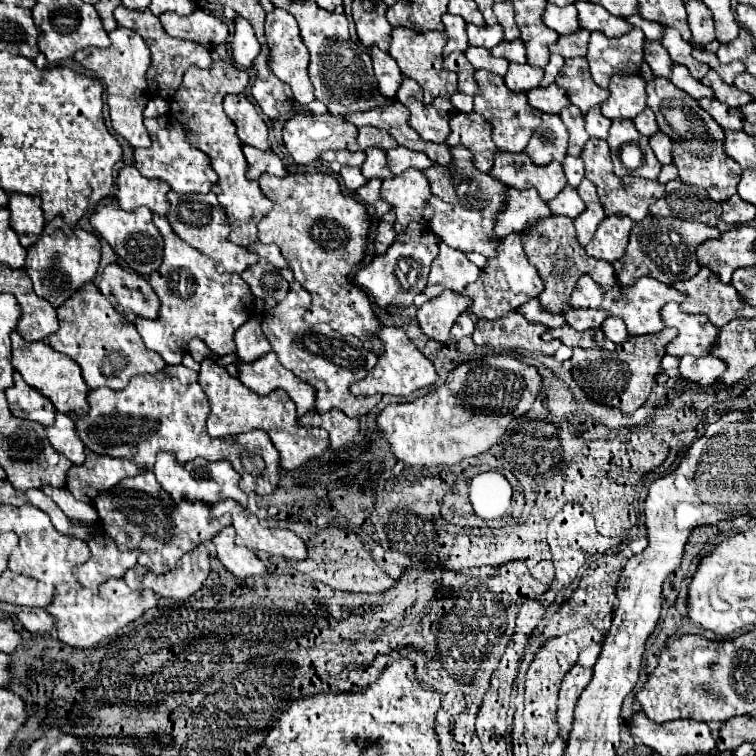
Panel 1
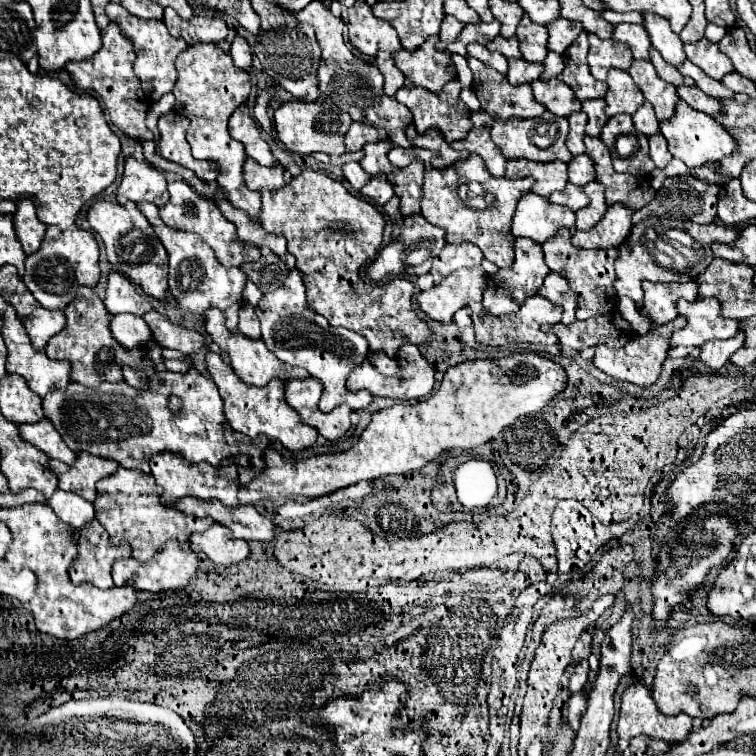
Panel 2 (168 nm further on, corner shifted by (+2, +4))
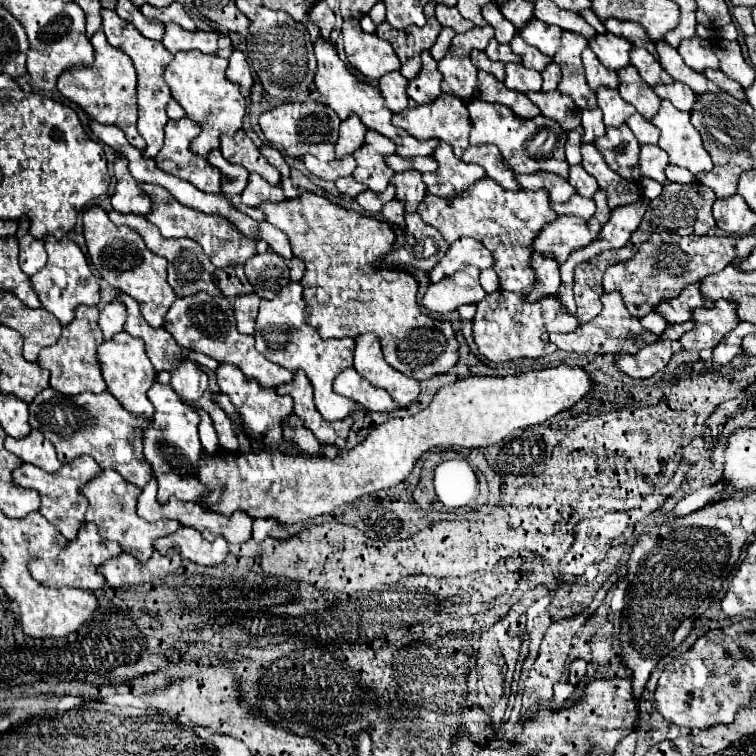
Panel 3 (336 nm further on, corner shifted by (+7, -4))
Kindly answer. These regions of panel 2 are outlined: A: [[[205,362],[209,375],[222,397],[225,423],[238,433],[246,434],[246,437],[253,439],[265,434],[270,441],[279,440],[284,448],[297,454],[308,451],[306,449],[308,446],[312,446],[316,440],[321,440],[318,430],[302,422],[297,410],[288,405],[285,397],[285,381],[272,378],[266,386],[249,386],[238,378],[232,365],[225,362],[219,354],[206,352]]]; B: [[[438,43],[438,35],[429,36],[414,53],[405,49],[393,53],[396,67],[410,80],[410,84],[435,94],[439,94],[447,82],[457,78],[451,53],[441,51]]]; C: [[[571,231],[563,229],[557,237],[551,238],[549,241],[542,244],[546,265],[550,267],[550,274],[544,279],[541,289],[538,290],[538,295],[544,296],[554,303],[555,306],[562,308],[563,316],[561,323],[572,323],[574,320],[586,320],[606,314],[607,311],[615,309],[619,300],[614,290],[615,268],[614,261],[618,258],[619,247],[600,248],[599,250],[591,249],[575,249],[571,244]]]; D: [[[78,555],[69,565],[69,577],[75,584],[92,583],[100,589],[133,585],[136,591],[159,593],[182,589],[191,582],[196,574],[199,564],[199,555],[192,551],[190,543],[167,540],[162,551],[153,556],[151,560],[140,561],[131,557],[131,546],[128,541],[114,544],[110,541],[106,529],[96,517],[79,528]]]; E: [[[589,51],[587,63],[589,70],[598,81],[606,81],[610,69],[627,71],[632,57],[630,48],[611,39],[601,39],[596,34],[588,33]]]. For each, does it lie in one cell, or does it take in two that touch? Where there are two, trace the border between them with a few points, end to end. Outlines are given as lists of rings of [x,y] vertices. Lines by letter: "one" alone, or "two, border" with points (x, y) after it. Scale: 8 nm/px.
A: one
B: one
C: two, border (550, 271), (560, 273), (567, 280), (572, 292), (576, 296), (576, 318)
D: two, border (130, 557), (119, 557), (111, 566), (110, 575), (114, 584)
E: one

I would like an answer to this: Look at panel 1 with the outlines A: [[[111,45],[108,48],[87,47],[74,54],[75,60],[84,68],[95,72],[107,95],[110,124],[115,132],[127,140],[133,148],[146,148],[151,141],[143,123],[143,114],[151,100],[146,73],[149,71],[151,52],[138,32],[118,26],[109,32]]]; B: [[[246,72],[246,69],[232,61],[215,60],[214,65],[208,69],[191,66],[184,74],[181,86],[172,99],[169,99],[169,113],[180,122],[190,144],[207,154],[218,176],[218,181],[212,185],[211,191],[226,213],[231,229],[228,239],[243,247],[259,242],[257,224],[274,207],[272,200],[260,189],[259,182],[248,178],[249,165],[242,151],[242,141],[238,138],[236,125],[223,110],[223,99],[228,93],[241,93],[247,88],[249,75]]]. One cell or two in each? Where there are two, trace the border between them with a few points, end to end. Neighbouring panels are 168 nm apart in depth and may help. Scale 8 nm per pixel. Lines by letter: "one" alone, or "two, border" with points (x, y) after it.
A: one
B: one

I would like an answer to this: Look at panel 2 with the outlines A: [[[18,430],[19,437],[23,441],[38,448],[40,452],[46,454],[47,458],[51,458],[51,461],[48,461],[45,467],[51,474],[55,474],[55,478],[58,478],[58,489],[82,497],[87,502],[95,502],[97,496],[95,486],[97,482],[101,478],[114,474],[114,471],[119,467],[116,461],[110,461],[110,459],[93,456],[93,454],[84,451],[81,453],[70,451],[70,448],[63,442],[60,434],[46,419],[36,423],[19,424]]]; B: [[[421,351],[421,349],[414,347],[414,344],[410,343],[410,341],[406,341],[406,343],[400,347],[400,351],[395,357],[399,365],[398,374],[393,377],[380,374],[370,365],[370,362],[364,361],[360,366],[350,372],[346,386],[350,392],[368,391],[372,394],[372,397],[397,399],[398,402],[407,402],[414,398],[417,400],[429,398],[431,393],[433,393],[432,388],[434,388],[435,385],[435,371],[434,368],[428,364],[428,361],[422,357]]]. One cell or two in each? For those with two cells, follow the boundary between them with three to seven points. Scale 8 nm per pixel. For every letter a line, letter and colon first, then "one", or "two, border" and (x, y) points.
A: two, border (77, 453), (75, 460), (70, 464), (58, 459), (51, 459)
B: one

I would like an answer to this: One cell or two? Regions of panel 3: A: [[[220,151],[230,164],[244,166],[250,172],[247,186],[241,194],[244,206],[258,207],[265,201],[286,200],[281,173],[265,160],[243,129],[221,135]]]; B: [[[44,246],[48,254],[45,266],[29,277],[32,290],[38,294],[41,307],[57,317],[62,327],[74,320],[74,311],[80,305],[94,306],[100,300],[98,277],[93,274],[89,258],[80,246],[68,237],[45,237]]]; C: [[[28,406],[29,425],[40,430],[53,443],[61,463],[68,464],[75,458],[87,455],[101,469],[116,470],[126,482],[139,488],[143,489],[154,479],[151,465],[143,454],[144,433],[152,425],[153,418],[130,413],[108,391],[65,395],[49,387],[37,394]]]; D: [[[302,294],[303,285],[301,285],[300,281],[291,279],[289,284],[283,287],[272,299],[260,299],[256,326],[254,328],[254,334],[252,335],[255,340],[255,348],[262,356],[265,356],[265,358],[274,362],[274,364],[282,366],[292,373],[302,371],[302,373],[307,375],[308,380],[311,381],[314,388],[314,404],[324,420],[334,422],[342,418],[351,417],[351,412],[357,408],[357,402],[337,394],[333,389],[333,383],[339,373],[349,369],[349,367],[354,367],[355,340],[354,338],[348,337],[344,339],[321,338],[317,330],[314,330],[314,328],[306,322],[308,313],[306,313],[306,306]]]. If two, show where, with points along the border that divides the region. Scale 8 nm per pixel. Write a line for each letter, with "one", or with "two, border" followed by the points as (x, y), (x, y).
A: two, border (250, 173), (258, 173), (270, 184), (281, 184)
B: one
C: one
D: one

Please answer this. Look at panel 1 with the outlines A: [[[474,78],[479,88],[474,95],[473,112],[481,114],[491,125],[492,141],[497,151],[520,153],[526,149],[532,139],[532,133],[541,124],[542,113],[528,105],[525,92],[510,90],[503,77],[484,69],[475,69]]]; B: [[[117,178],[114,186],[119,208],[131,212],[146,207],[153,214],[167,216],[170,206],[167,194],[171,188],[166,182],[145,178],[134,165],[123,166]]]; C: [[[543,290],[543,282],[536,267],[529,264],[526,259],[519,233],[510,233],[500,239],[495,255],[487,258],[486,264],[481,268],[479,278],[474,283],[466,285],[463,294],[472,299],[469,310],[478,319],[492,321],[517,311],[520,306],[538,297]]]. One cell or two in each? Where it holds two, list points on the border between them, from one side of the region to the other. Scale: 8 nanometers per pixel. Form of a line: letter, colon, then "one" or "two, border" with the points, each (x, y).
A: one
B: one
C: one

